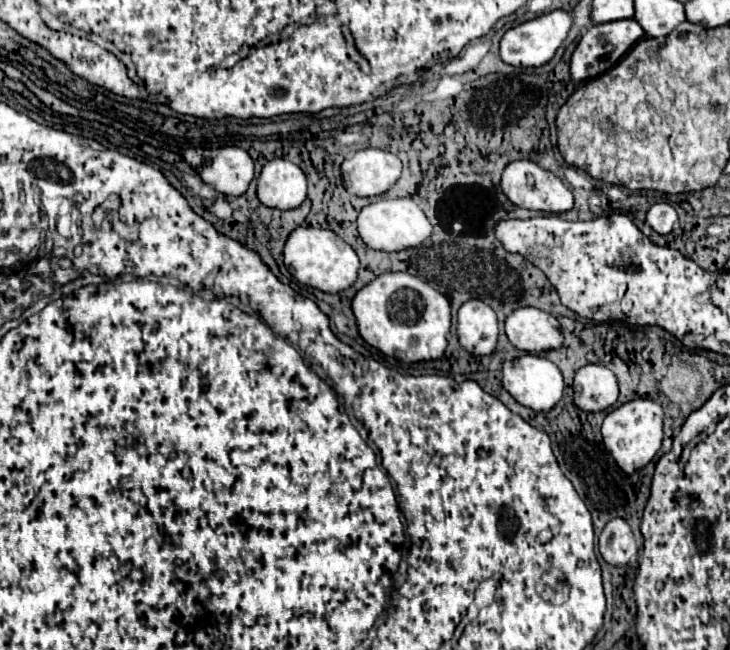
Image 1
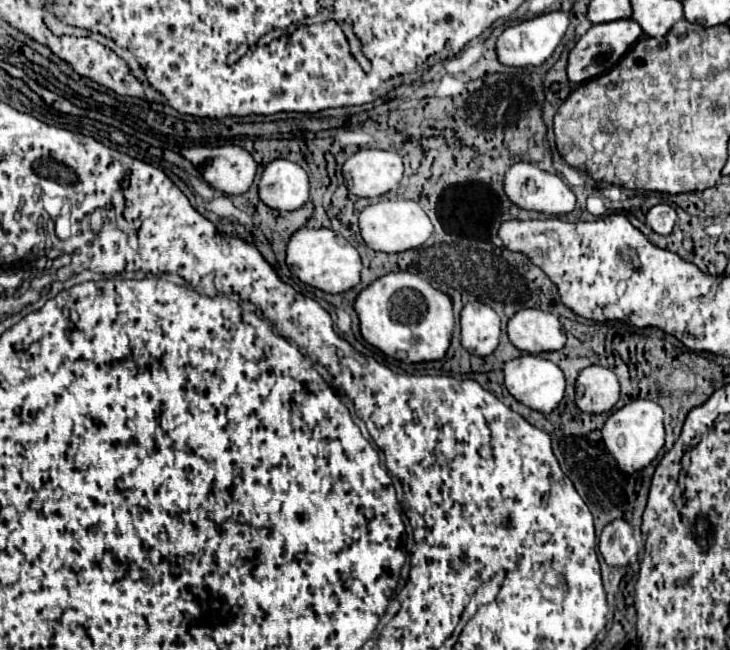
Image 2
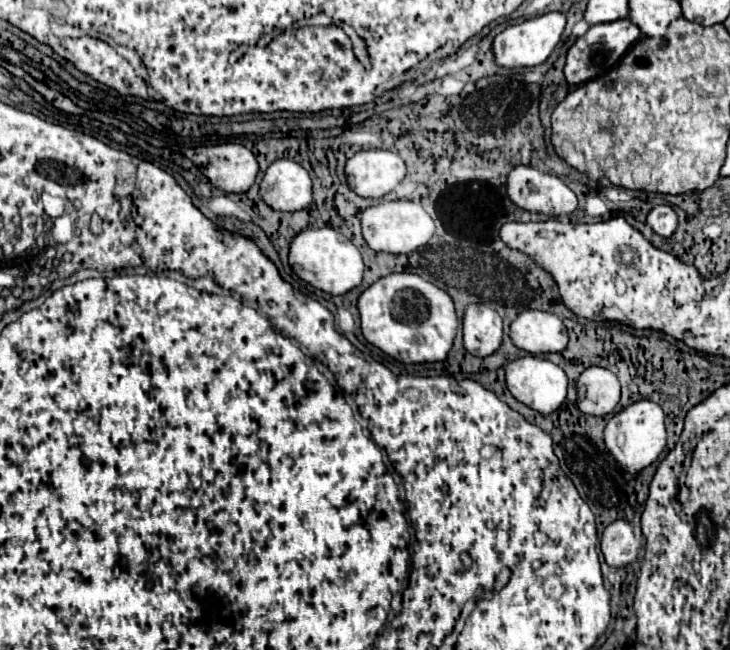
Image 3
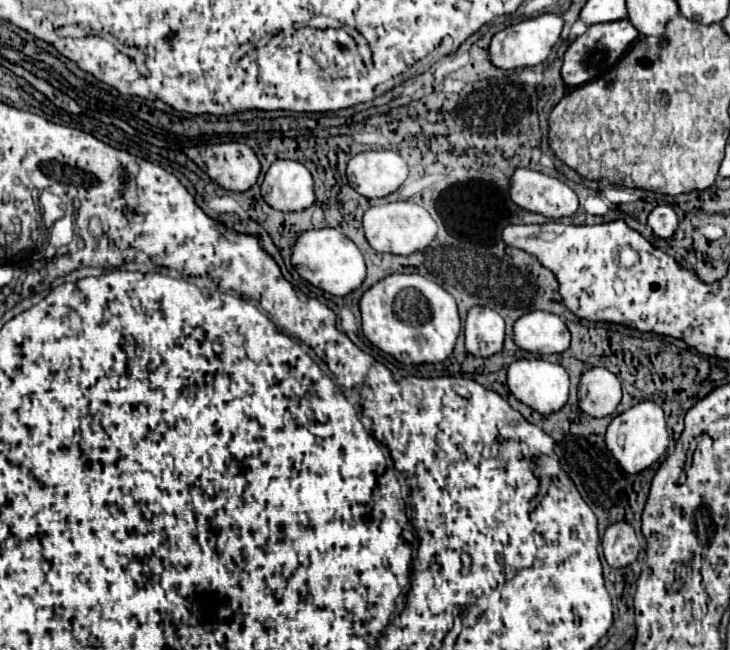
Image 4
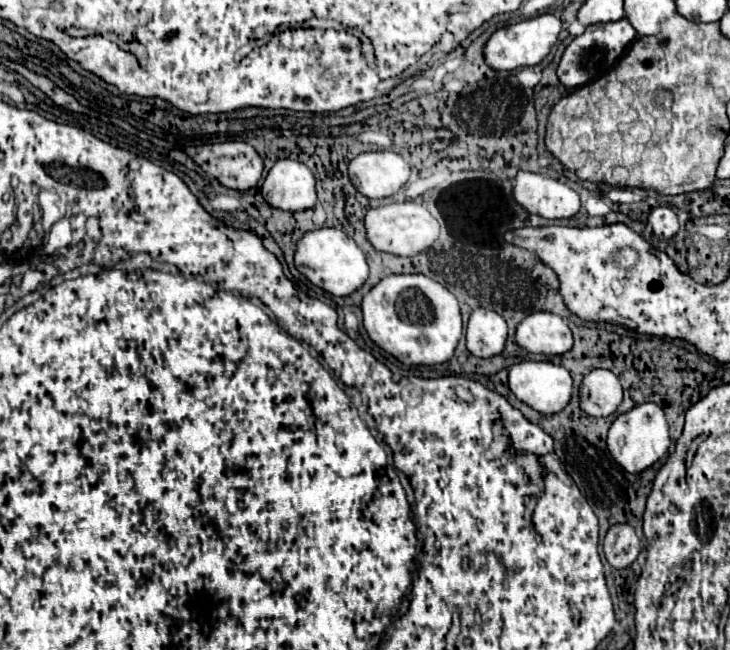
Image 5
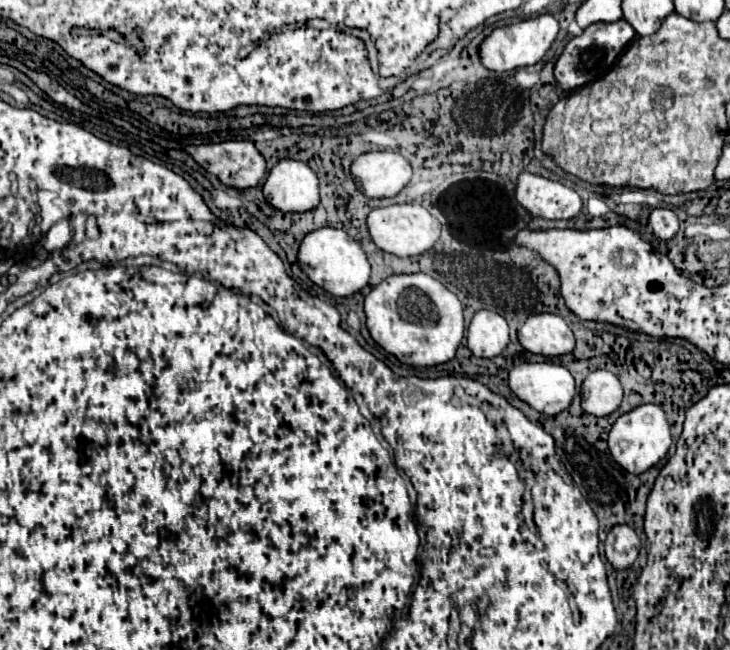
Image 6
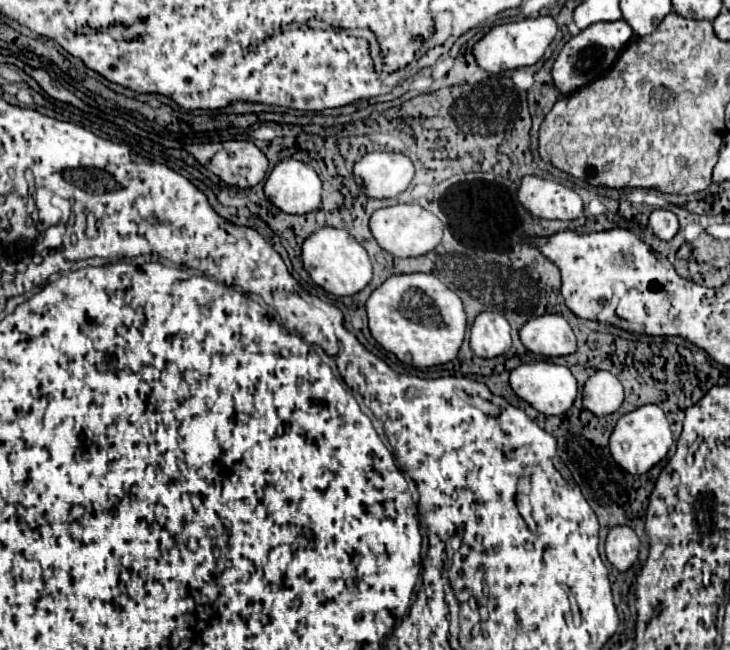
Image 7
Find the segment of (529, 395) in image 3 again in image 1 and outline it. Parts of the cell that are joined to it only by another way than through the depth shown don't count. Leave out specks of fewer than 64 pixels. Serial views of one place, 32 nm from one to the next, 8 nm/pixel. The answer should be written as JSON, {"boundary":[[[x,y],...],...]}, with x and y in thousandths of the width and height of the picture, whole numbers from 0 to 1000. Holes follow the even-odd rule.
{"boundary":[[[718,545],[712,551],[704,551],[701,557],[688,560],[688,597],[715,625],[734,634],[751,634],[770,612],[773,585],[764,563],[751,551],[737,545]]]}

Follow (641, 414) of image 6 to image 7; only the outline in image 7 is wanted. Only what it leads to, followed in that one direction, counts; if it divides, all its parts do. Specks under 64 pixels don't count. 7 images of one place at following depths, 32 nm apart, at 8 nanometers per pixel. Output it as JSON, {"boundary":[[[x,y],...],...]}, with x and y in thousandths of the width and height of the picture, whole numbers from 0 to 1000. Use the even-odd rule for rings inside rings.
{"boundary":[[[885,622],[877,625],[860,637],[855,637],[838,668],[836,668],[836,695],[838,705],[863,729],[885,729],[893,717],[899,717],[918,692],[921,686],[921,665],[915,655],[915,646],[907,634],[907,628],[901,628],[899,622]]]}

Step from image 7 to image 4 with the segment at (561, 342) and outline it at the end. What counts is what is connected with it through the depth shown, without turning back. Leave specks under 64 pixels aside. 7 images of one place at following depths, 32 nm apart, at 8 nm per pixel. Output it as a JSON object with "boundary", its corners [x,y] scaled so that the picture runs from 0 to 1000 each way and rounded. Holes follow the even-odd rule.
{"boundary":[[[721,480],[704,502],[704,529],[729,545],[764,545],[781,532],[773,492],[753,480]]]}

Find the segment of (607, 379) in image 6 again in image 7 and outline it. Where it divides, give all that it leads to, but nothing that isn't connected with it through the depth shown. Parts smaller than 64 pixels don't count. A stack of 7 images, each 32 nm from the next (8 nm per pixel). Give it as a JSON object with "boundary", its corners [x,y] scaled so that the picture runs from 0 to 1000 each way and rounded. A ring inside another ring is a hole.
{"boundary":[[[816,569],[800,591],[797,625],[814,640],[844,634],[852,625],[852,615],[855,603],[849,585],[830,569]]]}

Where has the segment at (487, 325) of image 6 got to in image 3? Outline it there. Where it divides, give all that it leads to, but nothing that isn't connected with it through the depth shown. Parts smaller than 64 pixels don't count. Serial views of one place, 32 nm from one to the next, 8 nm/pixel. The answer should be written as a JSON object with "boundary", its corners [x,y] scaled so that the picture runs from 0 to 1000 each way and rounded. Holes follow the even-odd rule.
{"boundary":[[[644,468],[633,489],[636,535],[649,548],[671,548],[688,526],[688,492],[663,468]]]}

